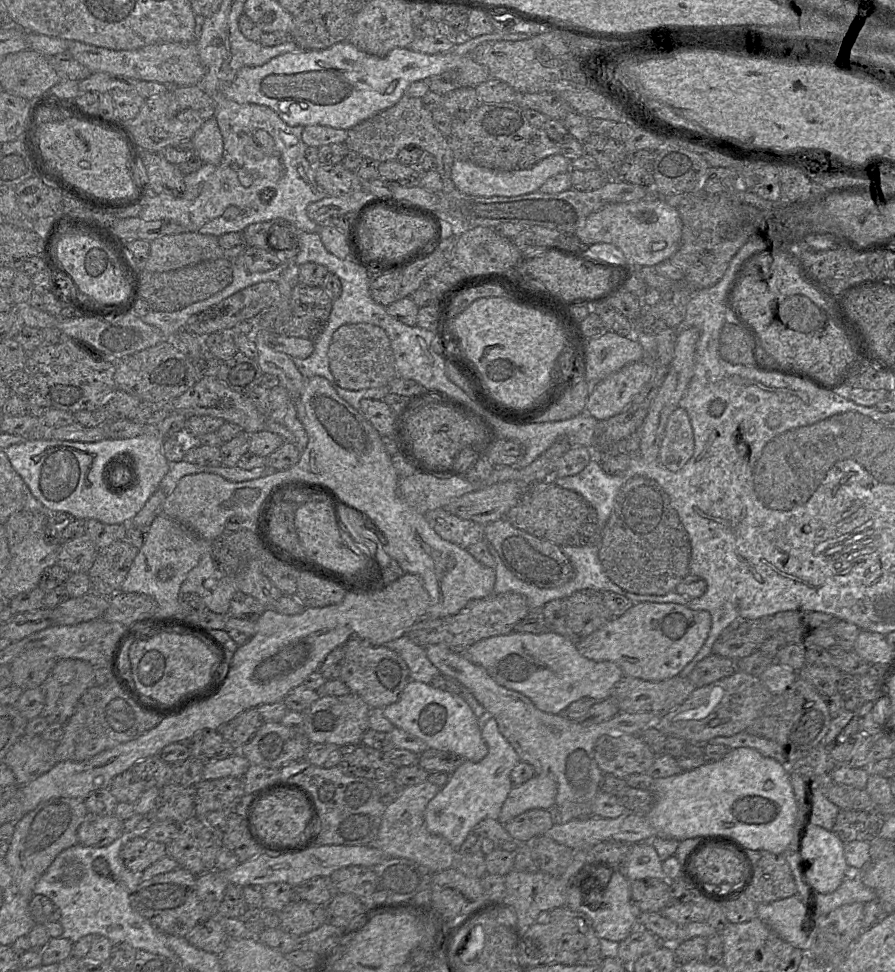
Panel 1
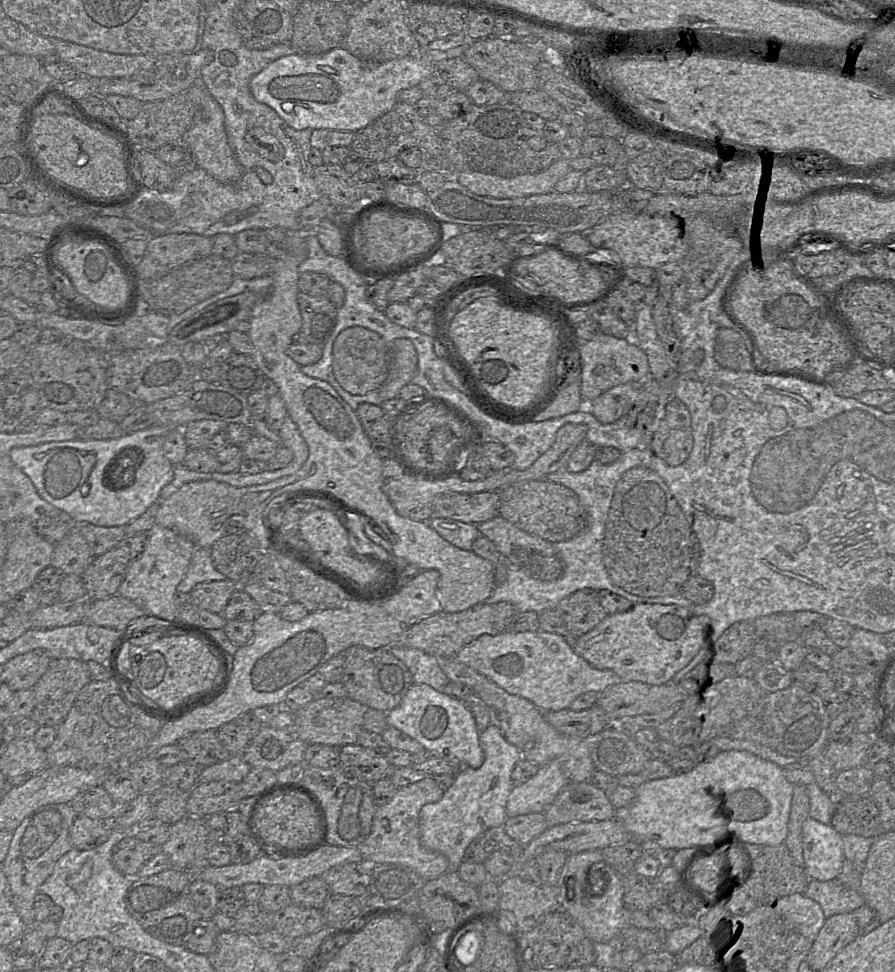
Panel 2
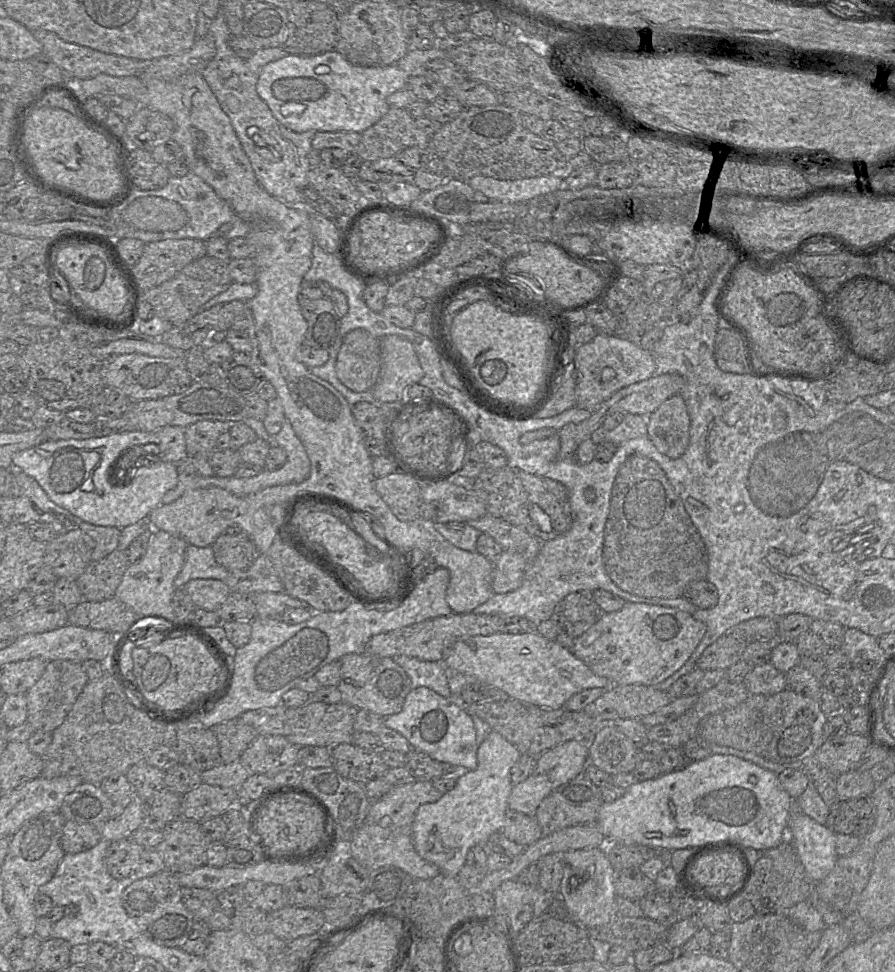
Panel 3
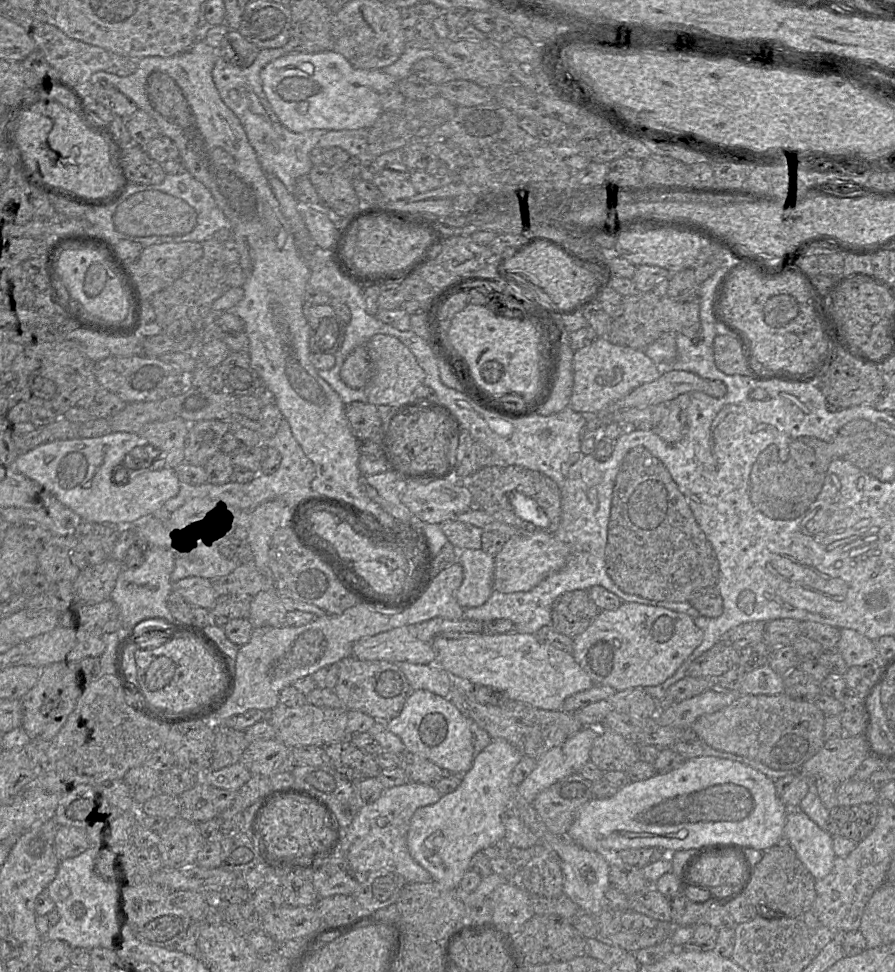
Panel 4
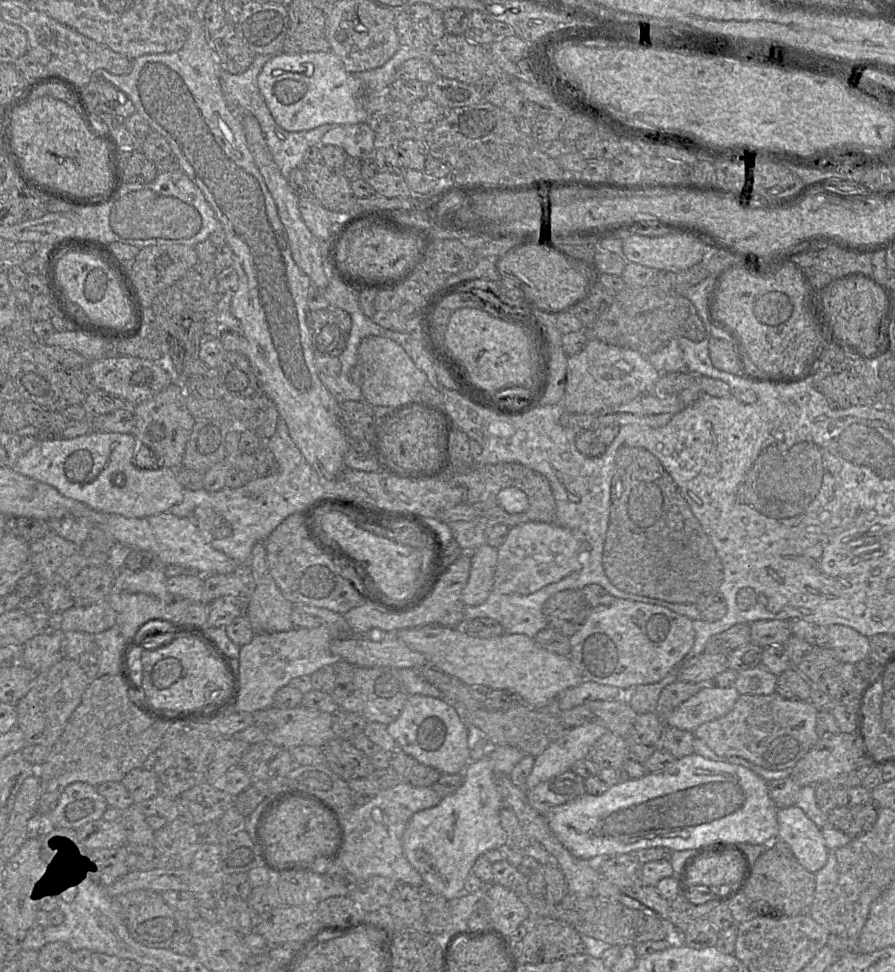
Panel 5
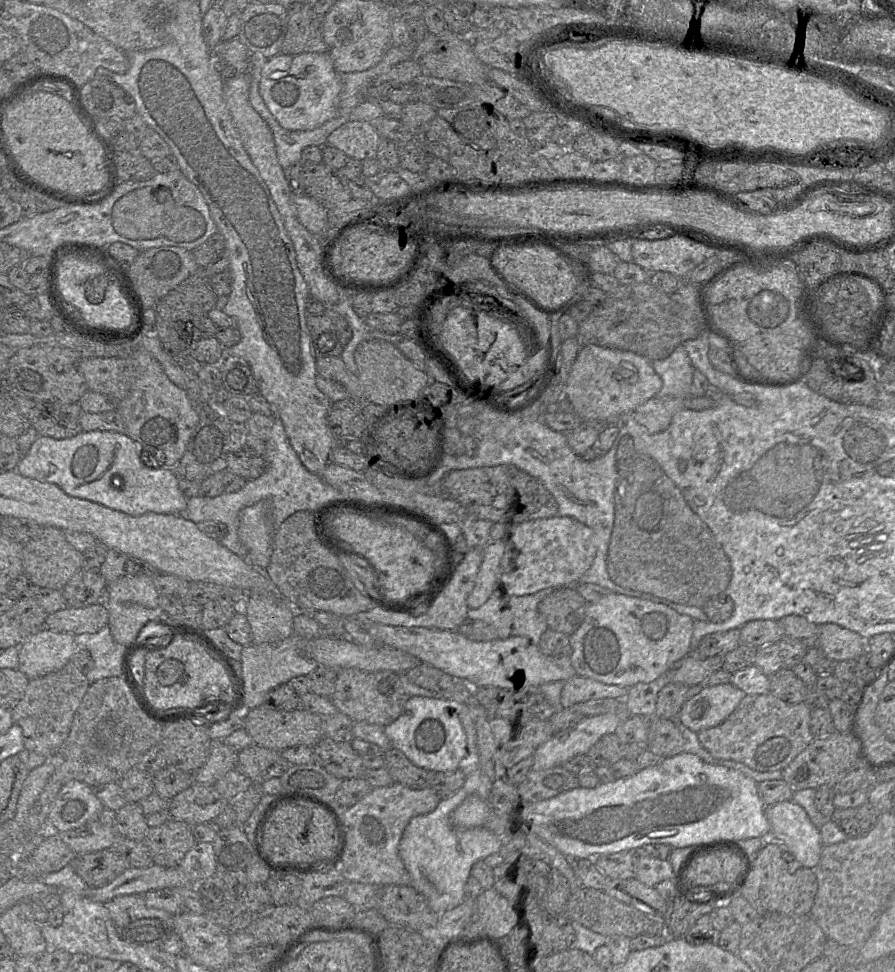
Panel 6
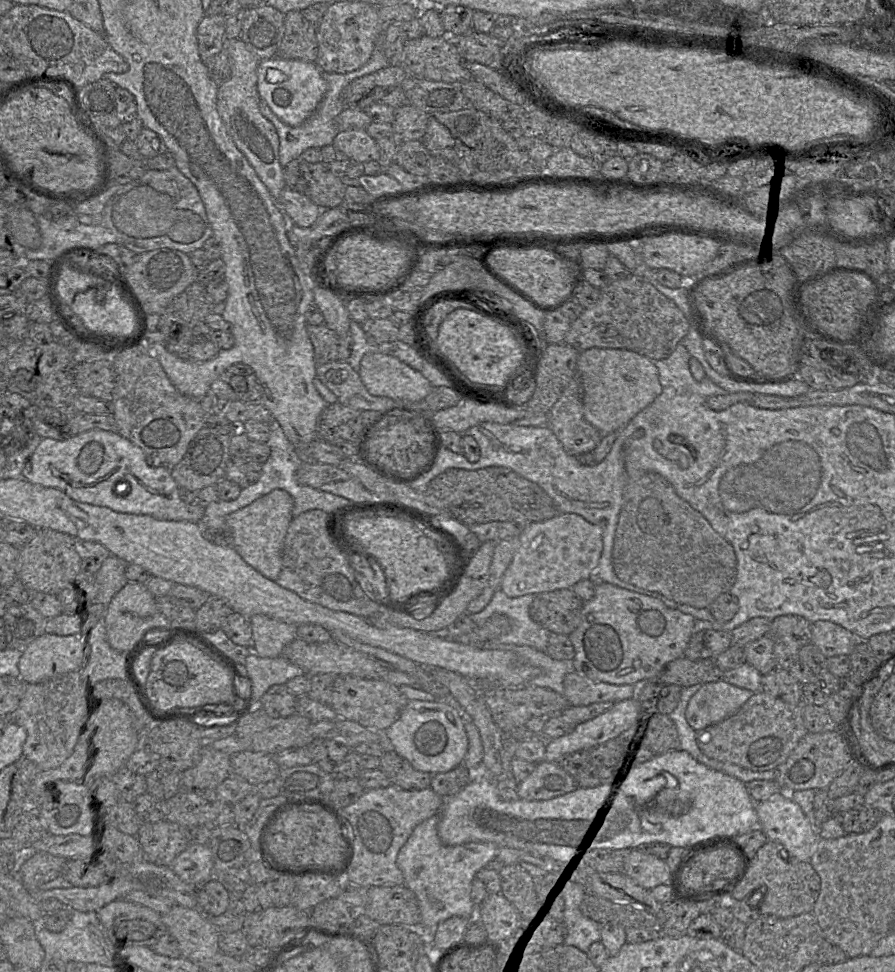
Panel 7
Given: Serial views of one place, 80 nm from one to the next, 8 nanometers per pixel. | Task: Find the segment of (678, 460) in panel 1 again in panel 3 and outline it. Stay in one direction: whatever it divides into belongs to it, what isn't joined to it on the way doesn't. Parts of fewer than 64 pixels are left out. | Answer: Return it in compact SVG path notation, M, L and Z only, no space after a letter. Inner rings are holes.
M680 394L671 396L647 416L647 426L647 436L660 453L677 459L686 452L690 441L690 419L686 403Z

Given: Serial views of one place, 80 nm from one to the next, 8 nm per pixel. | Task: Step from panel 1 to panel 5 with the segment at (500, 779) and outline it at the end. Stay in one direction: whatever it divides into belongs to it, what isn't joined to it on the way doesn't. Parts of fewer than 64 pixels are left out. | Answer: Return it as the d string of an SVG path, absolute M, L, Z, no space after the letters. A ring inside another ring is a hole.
M491 746L481 759L468 763L463 771L463 783L455 792L443 797L436 806L412 815L403 834L402 847L405 857L431 891L447 900L458 897L464 892L465 879L475 860L486 851L506 844L506 833L499 820L499 811L504 801L496 786L496 775L510 775L514 766L525 755L528 754L512 746Z

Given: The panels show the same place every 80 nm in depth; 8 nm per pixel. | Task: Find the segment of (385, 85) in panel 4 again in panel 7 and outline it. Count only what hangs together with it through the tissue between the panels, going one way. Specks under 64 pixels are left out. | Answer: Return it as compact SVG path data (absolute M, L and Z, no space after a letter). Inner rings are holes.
M273 57L260 60L257 68L258 94L271 111L285 124L297 127L315 111L327 90L327 82L316 62Z

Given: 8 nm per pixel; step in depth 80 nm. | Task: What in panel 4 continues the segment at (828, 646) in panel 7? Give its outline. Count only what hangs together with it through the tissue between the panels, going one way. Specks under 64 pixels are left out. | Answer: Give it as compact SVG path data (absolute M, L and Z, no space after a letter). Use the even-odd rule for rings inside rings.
M840 629L840 639L836 649L848 667L864 666L867 663L878 661L875 641L853 629Z

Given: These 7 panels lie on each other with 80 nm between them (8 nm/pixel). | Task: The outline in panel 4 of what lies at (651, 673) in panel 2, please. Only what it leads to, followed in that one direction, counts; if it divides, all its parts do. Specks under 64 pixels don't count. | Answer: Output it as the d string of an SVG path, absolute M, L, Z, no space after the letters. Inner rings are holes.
M622 602L616 610L600 611L592 624L573 638L572 655L594 684L623 691L663 683L701 644L703 637L702 629L685 613Z

